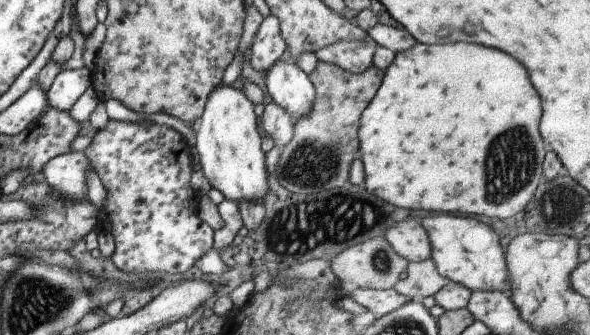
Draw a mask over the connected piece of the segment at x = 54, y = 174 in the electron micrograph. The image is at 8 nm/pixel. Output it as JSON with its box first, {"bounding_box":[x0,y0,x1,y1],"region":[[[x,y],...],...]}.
{"bounding_box":[41,150,91,203],"region":[[[83,150],[67,151],[47,161],[41,167],[41,173],[53,197],[57,197],[59,201],[77,203],[79,199],[86,197],[85,177],[88,167],[91,169]]]}

